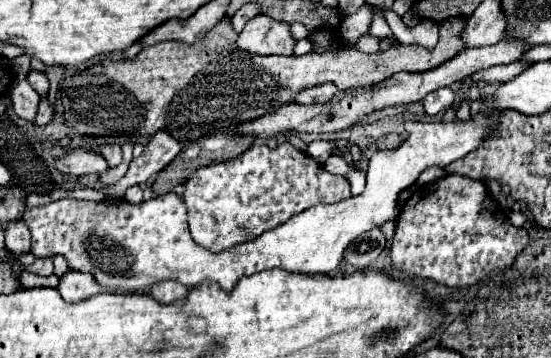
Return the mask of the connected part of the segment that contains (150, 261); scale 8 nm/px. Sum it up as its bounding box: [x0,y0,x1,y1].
[23,108,503,292]

